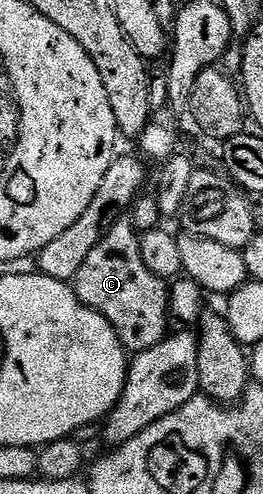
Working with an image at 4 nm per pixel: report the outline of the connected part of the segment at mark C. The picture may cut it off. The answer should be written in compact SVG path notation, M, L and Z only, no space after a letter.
M130 220L116 221L101 243L89 251L89 259L85 259L73 282L80 303L100 313L114 327L119 342L131 355L149 351L169 333L169 285L145 267L139 238Z

